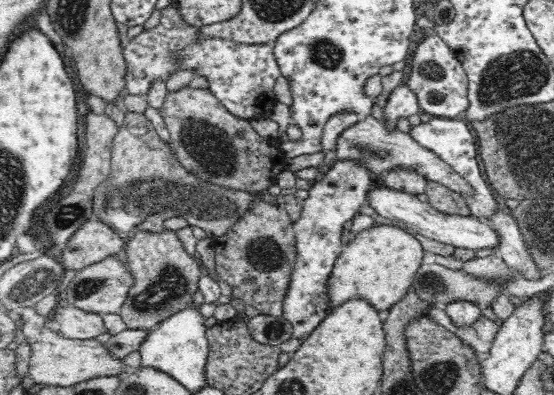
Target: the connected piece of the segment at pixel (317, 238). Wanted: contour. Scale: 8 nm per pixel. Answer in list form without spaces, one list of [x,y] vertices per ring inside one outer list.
[[[340,159],[320,177],[307,186],[309,196],[303,201],[300,218],[293,222],[296,238],[296,261],[282,301],[282,315],[292,324],[292,338],[302,340],[320,325],[331,309],[328,280],[336,258],[342,253],[342,225],[352,219],[358,209],[367,203],[366,195],[372,185],[371,168],[363,161]]]

